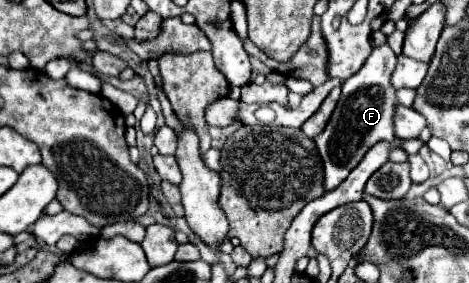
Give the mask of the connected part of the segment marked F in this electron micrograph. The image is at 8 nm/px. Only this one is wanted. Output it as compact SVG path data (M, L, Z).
M389 45L375 47L367 57L365 65L349 79L343 81L339 103L321 135L315 137L317 151L323 161L323 189L325 193L337 189L345 177L359 165L363 155L377 143L377 141L393 141L393 113L397 107L395 89L391 85L391 73L395 69L397 57L389 49Z

